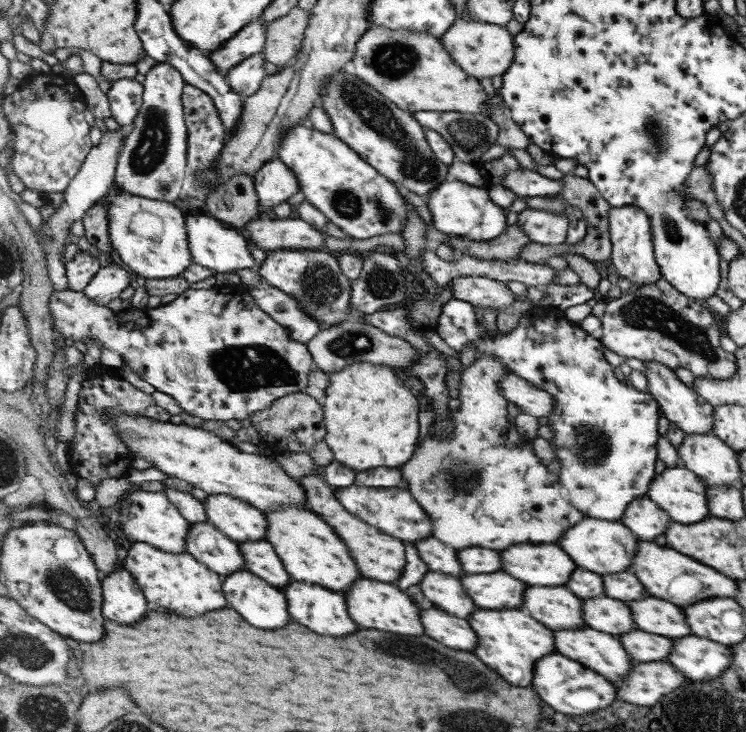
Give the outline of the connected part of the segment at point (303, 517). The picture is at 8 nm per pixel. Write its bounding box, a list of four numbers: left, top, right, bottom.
[267,507,363,592]

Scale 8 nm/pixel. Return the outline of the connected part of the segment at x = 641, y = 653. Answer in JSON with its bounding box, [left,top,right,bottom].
[619,629,674,662]

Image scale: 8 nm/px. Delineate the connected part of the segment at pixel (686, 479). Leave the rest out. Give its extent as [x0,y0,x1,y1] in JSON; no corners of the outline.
[647,465,710,524]

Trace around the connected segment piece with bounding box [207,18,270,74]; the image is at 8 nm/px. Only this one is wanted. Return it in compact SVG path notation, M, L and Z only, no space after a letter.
M262 18L256 19L254 23L248 24L234 35L228 44L213 51L212 55L207 55L208 58L213 60L219 71L229 74L241 62L265 50L266 32L269 25Z

